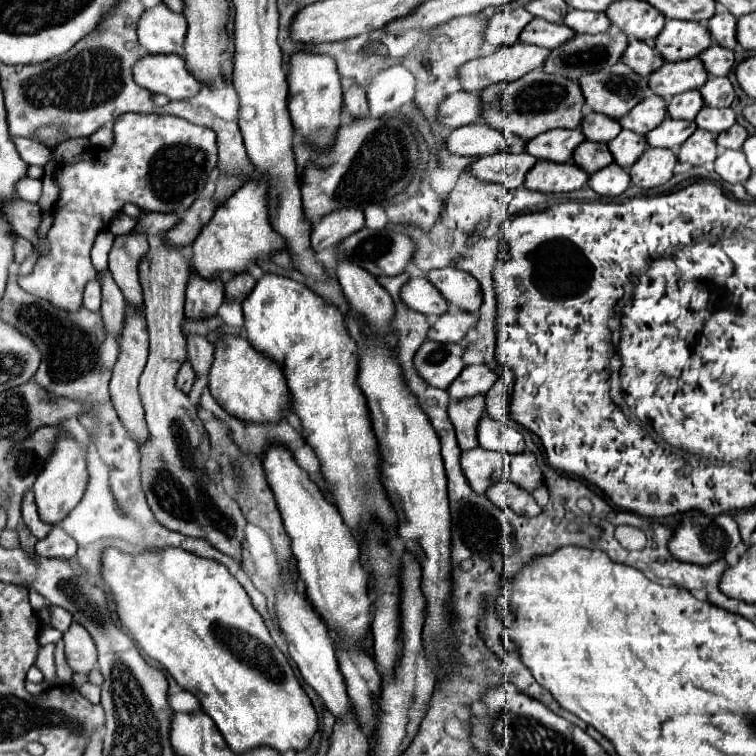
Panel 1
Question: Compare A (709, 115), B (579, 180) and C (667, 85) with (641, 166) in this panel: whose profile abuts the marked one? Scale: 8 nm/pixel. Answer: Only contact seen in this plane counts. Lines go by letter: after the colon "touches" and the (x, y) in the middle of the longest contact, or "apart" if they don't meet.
A: apart
B: apart
C: apart

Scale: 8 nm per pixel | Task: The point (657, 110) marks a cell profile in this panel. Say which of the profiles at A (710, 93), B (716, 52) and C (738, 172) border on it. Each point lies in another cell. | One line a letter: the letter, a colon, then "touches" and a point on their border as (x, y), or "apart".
A: apart
B: apart
C: apart

